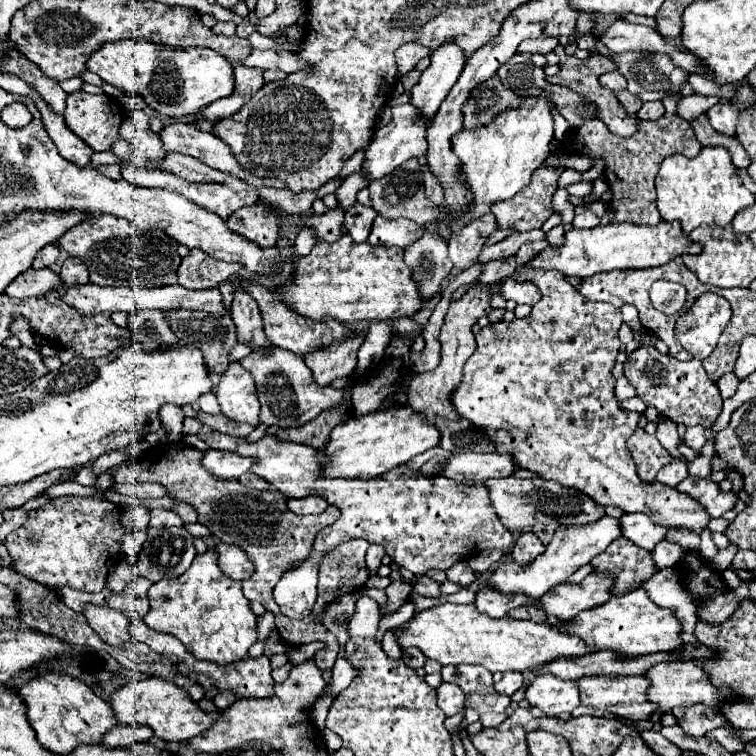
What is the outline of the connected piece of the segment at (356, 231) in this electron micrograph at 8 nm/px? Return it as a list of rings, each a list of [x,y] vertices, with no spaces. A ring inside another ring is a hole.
[[[361,203],[353,205],[353,207],[345,213],[345,227],[349,229],[349,235],[351,235],[357,243],[367,241],[375,215],[377,215],[377,213],[373,211],[373,207],[365,207],[365,205],[361,205]]]

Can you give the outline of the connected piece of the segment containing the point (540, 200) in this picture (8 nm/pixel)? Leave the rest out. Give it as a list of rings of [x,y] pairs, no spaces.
[[[543,163],[535,173],[531,183],[521,189],[513,199],[509,201],[501,201],[497,205],[493,205],[493,215],[497,219],[497,227],[499,229],[515,229],[515,231],[533,231],[533,229],[541,229],[541,225],[551,217],[553,213],[553,205],[551,205],[551,197],[557,191],[557,179],[559,175],[565,171],[565,167],[553,167]]]

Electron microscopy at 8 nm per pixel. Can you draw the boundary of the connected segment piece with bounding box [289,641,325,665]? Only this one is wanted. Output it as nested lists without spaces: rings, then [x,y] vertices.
[[[319,641],[309,643],[309,645],[301,645],[301,647],[293,649],[293,651],[289,651],[289,661],[291,661],[293,665],[305,663],[305,661],[309,661],[309,659],[313,657],[313,653],[315,653],[317,649],[323,649],[323,647],[325,647],[325,645],[323,645],[323,643],[319,643]]]

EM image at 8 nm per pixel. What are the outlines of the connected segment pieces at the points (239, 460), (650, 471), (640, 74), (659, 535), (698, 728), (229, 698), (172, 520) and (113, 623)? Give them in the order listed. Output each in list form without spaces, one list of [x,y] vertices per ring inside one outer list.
[[[211,449],[211,451],[205,451],[203,463],[205,463],[205,469],[211,471],[215,477],[237,479],[249,471],[249,467],[253,465],[253,459],[237,455],[237,453],[229,453],[229,451]]]
[[[643,429],[633,431],[633,435],[627,439],[627,449],[631,451],[631,457],[635,461],[637,475],[647,483],[653,483],[657,471],[673,461],[671,455],[661,447],[657,437],[645,433]]]
[[[623,51],[615,53],[611,61],[617,65],[617,71],[627,79],[629,91],[639,95],[643,101],[661,101],[663,97],[679,93],[681,87],[687,83],[687,75],[675,63],[671,63],[669,55],[649,51]]]
[[[625,513],[619,521],[623,527],[623,537],[627,537],[637,547],[643,547],[647,551],[653,551],[655,545],[667,537],[667,529],[655,525],[647,515]]]
[[[705,705],[693,707],[677,707],[671,711],[677,717],[677,725],[691,737],[703,737],[709,731],[727,725],[727,719]]]
[[[221,691],[221,693],[217,693],[217,695],[213,697],[213,703],[215,703],[217,709],[225,709],[225,707],[229,707],[235,699],[237,699],[237,695],[233,695],[233,691]]]
[[[153,509],[149,527],[183,527],[183,521],[177,513],[167,509]]]
[[[87,603],[83,615],[91,629],[109,645],[123,645],[125,641],[133,639],[129,635],[129,621],[121,611],[115,611],[107,605]]]

